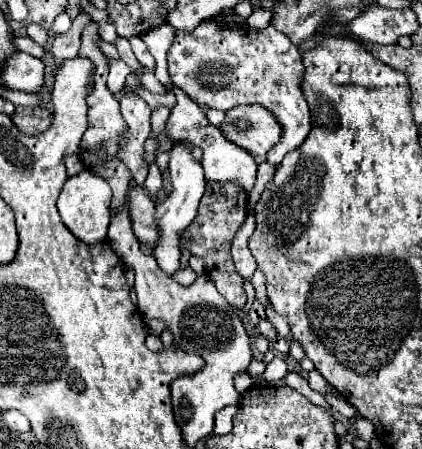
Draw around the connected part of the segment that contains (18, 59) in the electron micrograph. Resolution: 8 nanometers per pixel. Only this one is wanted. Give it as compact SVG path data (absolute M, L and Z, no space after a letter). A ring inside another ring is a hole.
M14 53L2 69L4 85L26 93L36 93L44 87L44 63L28 53Z

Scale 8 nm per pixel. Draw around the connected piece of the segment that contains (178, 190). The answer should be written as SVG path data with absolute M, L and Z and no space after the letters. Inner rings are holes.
M178 141L172 145L170 149L170 161L168 161L168 173L170 173L170 183L172 183L172 191L166 197L166 201L162 201L160 205L156 205L156 223L160 227L160 241L158 247L154 251L154 257L158 261L158 265L164 269L164 273L172 275L176 269L180 269L180 233L192 223L192 219L196 217L198 211L198 203L200 197L204 195L204 169L200 165L200 161L192 155L192 143L188 141Z

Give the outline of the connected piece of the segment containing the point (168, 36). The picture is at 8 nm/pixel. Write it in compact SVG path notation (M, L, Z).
M166 23L166 25L160 25L158 29L152 29L148 33L142 35L144 43L148 45L152 57L156 59L156 77L160 83L172 83L170 77L168 77L168 67L166 67L166 53L168 49L172 47L172 39L174 39L174 29Z

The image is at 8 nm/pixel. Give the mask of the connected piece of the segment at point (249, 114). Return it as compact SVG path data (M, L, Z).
M240 105L228 111L220 125L226 139L244 147L252 155L266 155L280 141L280 125L262 105Z

